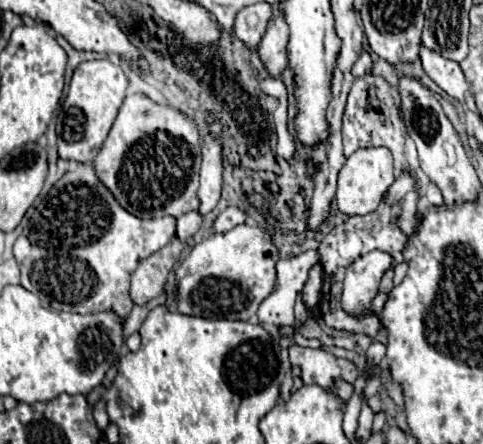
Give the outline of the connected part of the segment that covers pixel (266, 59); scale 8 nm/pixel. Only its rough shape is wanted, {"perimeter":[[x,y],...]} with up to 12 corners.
{"perimeter":[[277,16],[259,48],[271,76],[287,66],[287,22]]}

